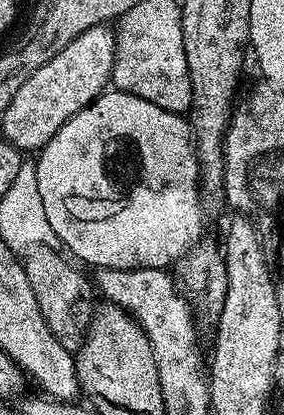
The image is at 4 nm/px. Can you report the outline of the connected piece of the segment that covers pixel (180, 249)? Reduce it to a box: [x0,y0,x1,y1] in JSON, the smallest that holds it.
[35,89,205,269]

